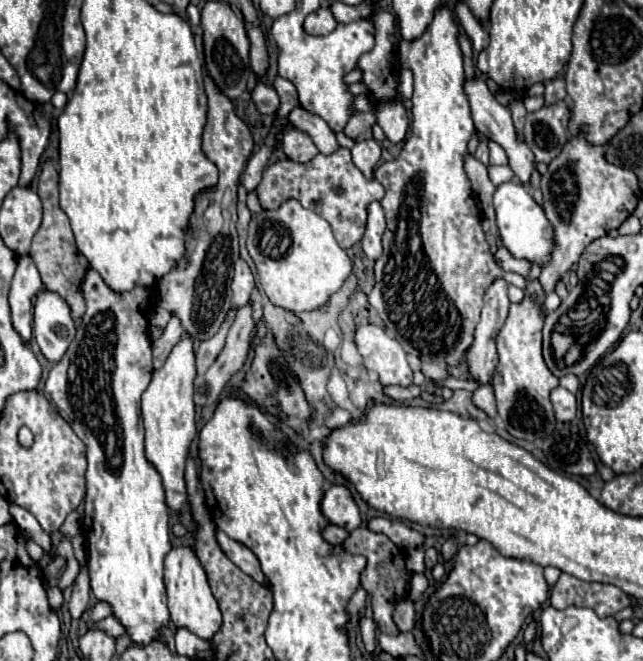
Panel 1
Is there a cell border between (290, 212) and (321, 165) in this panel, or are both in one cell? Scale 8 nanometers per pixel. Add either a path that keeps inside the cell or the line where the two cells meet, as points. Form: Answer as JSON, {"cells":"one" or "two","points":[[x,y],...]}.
{"cells":"two","points":[[263,210],[276,211],[281,208],[281,205],[285,204],[285,201],[297,200],[305,209],[311,209],[311,211],[314,211],[321,217]]}

